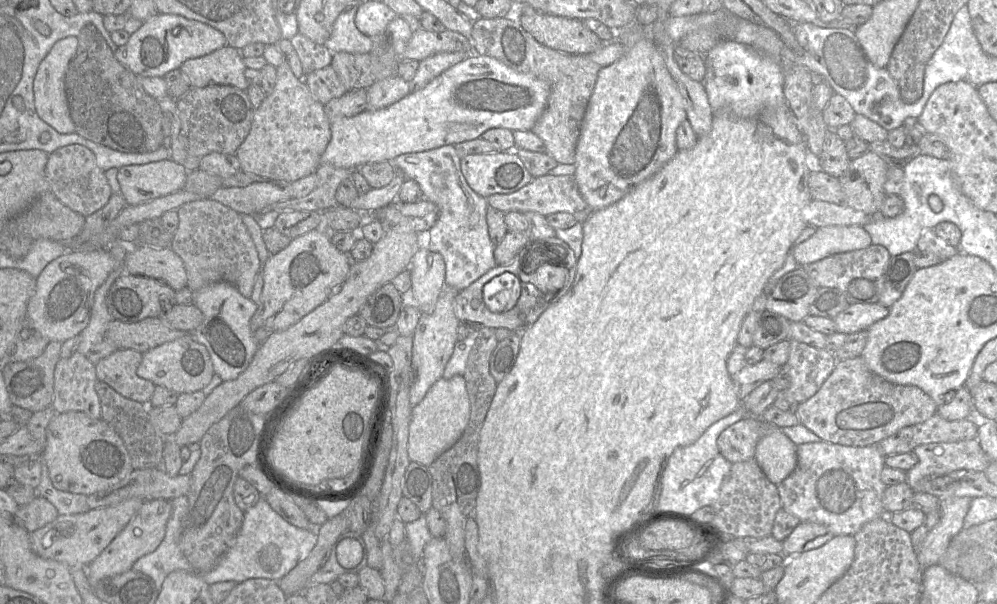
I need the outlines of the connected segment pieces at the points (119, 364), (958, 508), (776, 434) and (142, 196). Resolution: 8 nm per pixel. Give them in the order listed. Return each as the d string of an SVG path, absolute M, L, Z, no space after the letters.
M117 349L95 365L97 379L120 395L148 405L155 384L137 375L142 356L143 353L133 349Z
M965 496L940 501L940 520L917 549L917 559L923 570L939 563L952 538L964 528L964 518L972 499Z
M766 423L765 434L756 446L755 460L767 478L778 485L796 468L797 445L780 427Z
M170 159L123 166L118 169L117 179L127 205L138 205L183 190L187 174L184 166Z

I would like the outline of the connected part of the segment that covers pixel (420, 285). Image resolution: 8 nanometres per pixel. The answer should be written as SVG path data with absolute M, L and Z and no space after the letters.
M419 248L409 267L414 299L421 313L433 313L445 286L445 262L441 254Z

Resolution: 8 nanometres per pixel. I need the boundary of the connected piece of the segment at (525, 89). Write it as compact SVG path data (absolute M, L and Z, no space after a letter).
M474 52L448 68L425 87L396 103L331 122L331 139L320 164L358 170L368 163L389 162L397 156L432 150L479 138L491 128L531 131L550 94L548 82L518 72L499 60Z

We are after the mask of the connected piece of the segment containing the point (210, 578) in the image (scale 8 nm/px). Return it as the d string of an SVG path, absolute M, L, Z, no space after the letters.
M262 497L244 511L235 544L221 557L215 568L209 572L199 572L199 575L208 585L224 581L240 583L254 578L278 581L309 555L317 540L317 528L301 529L288 523Z

